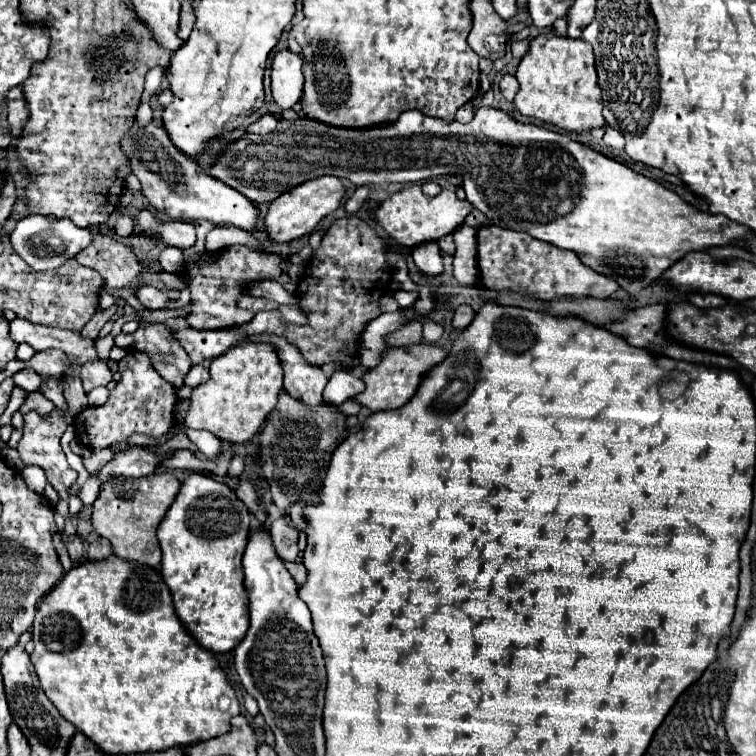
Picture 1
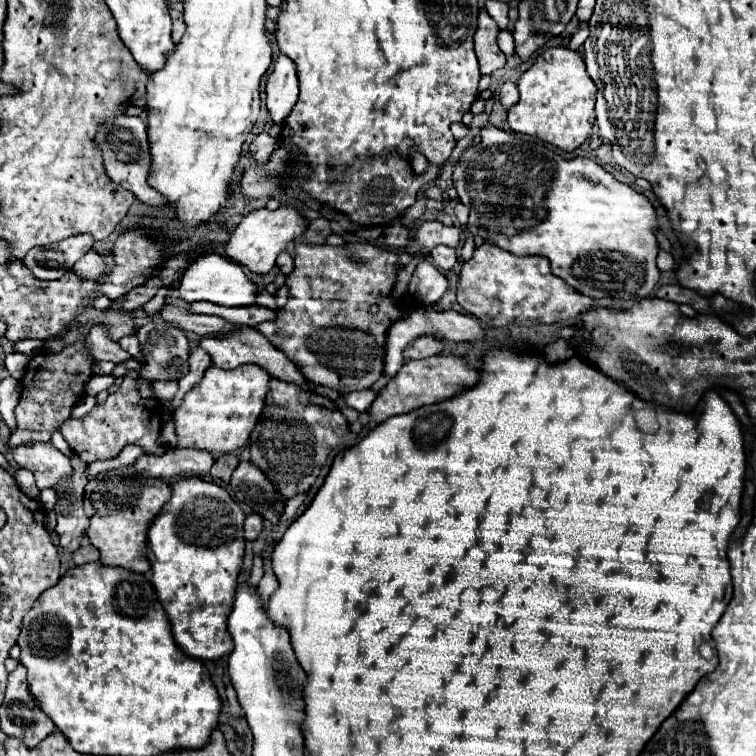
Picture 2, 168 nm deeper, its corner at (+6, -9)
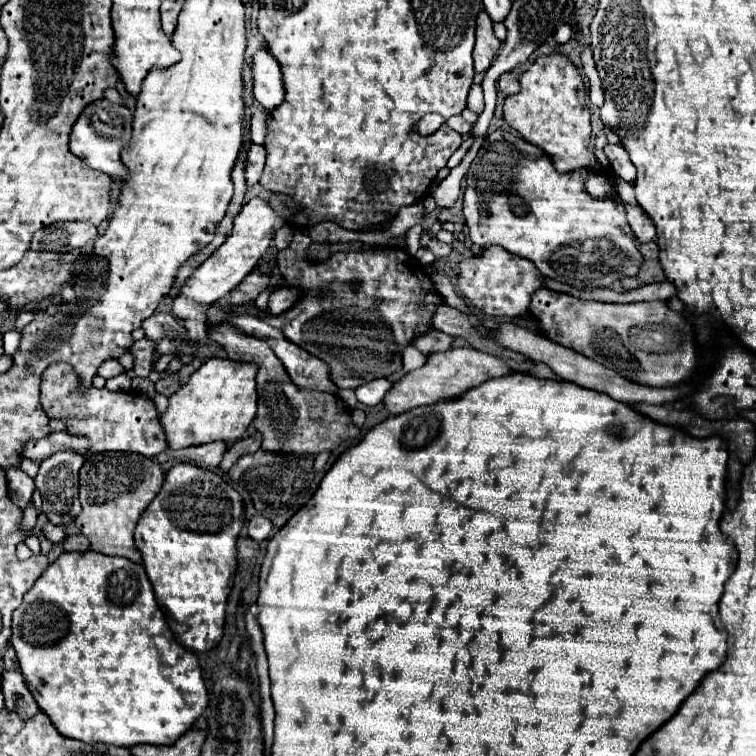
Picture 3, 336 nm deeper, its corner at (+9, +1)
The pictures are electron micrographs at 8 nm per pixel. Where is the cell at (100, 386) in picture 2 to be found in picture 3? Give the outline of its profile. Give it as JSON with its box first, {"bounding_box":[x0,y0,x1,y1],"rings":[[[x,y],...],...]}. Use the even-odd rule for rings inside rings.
{"bounding_box":[98,359,124,379],"rings":[[[108,359],[108,361],[104,361],[104,365],[100,365],[100,369],[98,369],[98,375],[104,377],[104,379],[116,377],[116,375],[120,375],[120,373],[124,373],[124,367],[118,363],[118,359]]]}

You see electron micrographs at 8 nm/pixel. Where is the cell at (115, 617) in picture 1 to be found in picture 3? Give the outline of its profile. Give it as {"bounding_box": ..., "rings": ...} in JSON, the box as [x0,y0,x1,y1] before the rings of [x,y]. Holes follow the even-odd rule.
{"bounding_box":[10,551,208,747],"rings":[[[96,551],[86,553],[62,553],[50,567],[42,573],[42,577],[36,581],[36,585],[24,595],[24,603],[16,609],[12,617],[12,639],[10,645],[14,647],[18,655],[18,663],[22,669],[22,675],[26,679],[26,685],[30,693],[34,695],[38,707],[50,717],[54,727],[60,735],[78,739],[82,743],[108,743],[116,747],[134,747],[140,743],[152,743],[152,745],[172,745],[180,735],[190,731],[190,727],[196,723],[196,719],[204,713],[208,707],[208,691],[202,679],[202,669],[198,663],[198,657],[184,649],[168,629],[164,621],[164,613],[160,611],[156,597],[152,593],[152,585],[146,577],[146,571],[142,565],[132,563],[124,557],[110,557],[100,555]]]}

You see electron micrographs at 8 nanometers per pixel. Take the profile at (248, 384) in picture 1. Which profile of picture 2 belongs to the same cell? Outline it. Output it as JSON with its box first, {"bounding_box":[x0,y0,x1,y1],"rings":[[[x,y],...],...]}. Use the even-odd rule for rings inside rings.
{"bounding_box":[173,365,269,453],"rings":[[[211,365],[173,413],[177,447],[205,449],[211,453],[229,453],[243,447],[261,415],[267,379],[269,373],[257,365],[239,365],[231,371]]]}

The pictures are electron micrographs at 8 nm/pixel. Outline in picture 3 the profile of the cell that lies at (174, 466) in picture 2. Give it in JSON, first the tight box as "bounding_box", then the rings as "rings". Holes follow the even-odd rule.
{"bounding_box":[152,441,226,469],"rings":[[[216,441],[216,443],[206,443],[206,445],[192,445],[192,447],[184,447],[180,451],[174,451],[174,449],[168,449],[156,457],[152,457],[152,461],[156,463],[164,463],[164,461],[170,461],[170,459],[184,459],[198,465],[198,467],[206,467],[206,469],[214,469],[220,465],[222,461],[222,455],[226,451],[226,443],[222,441]]]}

